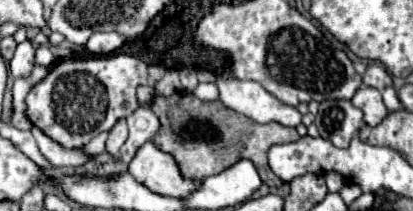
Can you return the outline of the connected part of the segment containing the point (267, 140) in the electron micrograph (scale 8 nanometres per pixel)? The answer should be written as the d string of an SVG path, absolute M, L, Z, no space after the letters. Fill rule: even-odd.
M186 91L174 93L174 97L168 97L168 99L154 97L150 107L162 123L158 135L154 137L154 143L162 151L174 155L182 175L188 177L188 179L206 179L210 175L216 175L216 173L228 169L230 165L234 165L240 159L250 159L254 163L254 167L258 169L260 179L266 185L280 187L282 181L268 167L266 151L272 145L290 143L290 141L300 139L296 129L288 129L288 127L282 127L278 123L264 123L264 125L254 123L252 119L248 119L248 117L244 117L244 115L232 111L232 109L226 109L220 101L204 103L204 101L196 99L192 93L186 93ZM194 125L206 125L210 129L210 135L194 137L194 131L192 131Z

